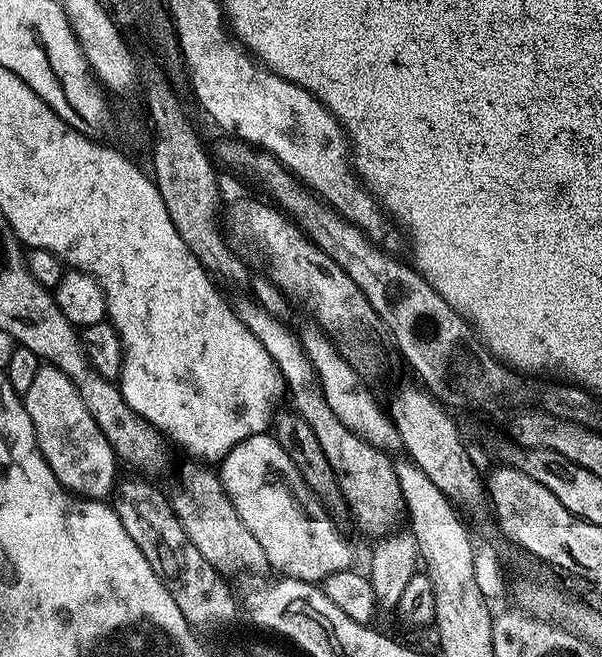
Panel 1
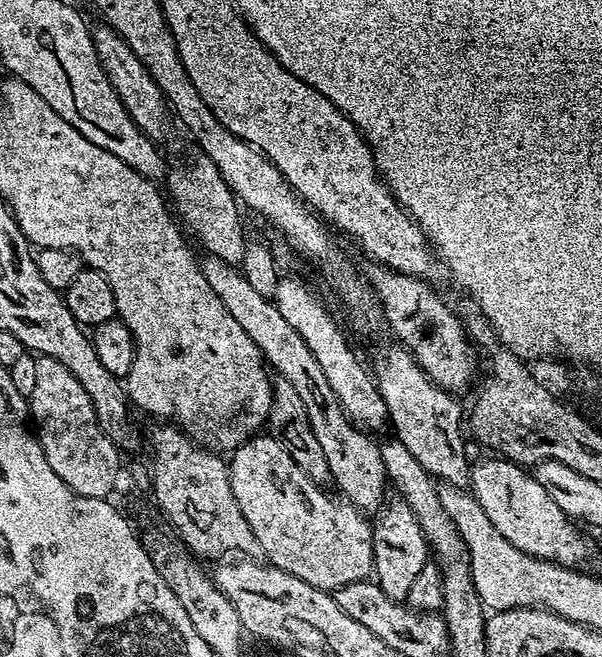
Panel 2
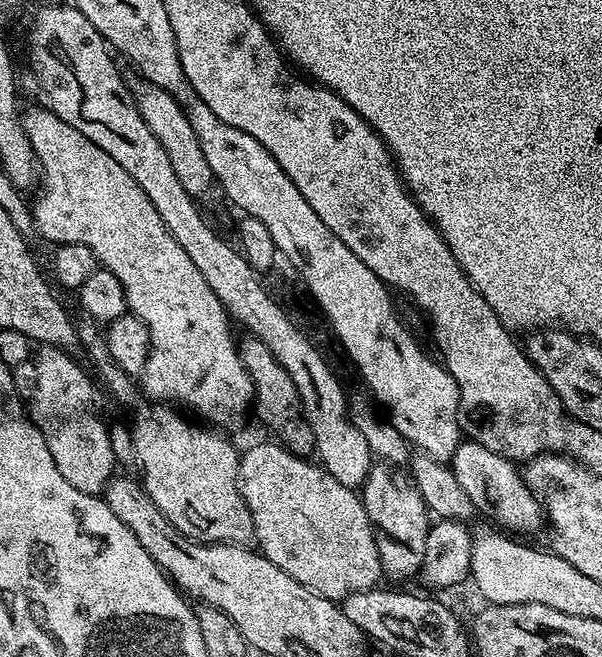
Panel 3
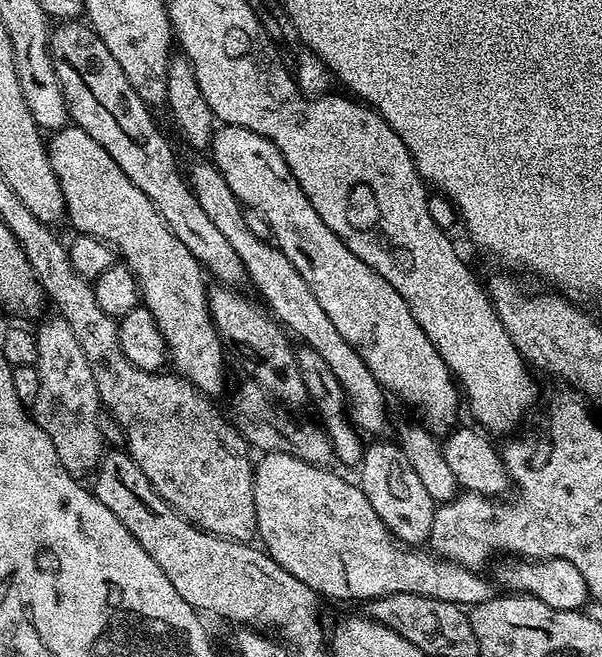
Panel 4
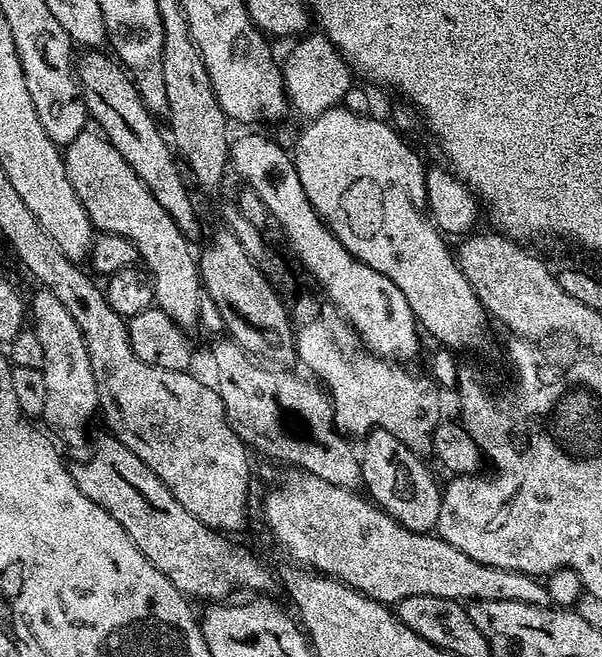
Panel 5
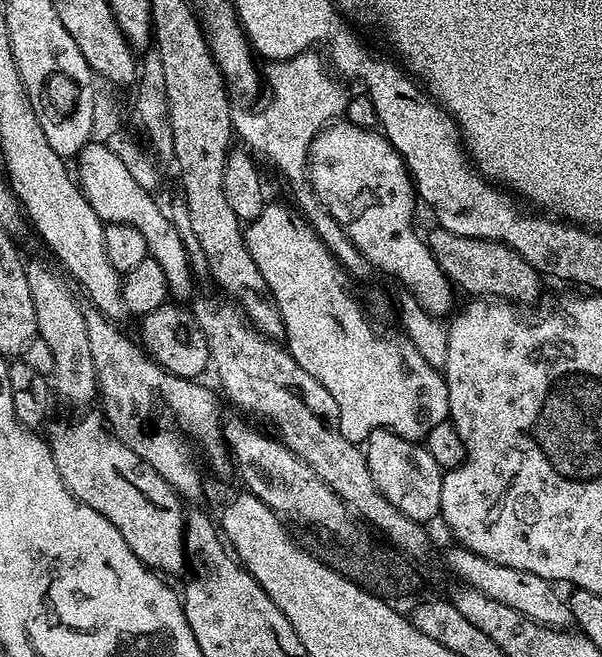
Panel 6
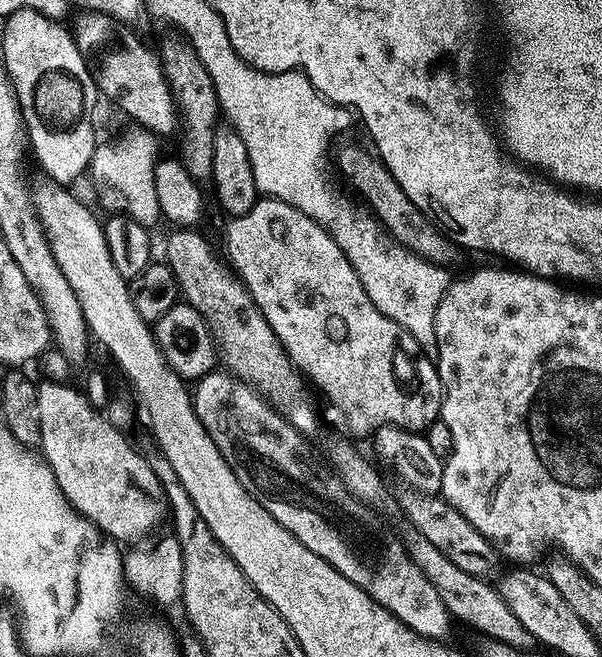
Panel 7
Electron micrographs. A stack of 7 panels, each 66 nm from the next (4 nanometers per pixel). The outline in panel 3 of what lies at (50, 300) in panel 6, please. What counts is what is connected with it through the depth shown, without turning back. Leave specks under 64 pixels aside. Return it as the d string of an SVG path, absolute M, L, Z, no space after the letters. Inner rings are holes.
M47 346L35 353L38 390L34 390L34 398L30 401L30 415L42 438L46 438L46 446L50 446L50 458L54 458L58 474L62 474L74 490L100 496L114 475L112 467L116 464L116 456L112 453L108 428L96 405L96 388L87 370L72 355L71 351Z

